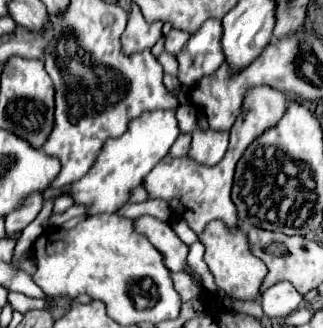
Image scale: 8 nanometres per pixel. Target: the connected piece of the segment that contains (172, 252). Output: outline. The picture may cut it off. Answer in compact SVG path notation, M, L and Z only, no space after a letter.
M140 216L136 220L136 228L144 234L148 234L150 242L164 254L164 262L170 268L170 272L184 272L186 270L186 256L188 246L178 238L172 224L160 222L152 216Z

